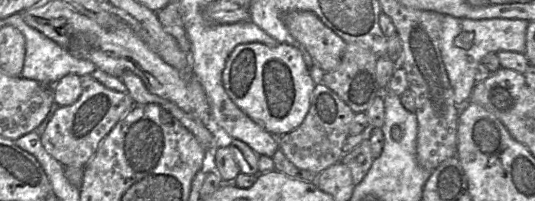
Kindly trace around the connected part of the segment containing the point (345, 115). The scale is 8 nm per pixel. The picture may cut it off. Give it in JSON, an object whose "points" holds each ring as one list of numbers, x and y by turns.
{"points":[[323,83,315,86,310,109,295,130,279,137,280,150,297,168,320,174,328,167,341,162,343,146,350,136,350,124,355,113]]}

